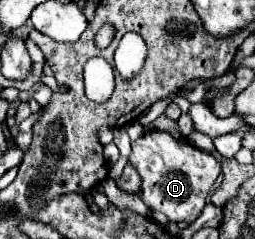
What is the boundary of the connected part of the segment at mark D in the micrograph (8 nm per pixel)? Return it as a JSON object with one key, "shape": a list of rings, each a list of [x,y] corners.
{"shape":[[[150,130],[144,136],[140,136],[138,140],[132,142],[132,154],[128,158],[128,164],[134,166],[142,178],[142,200],[150,210],[162,212],[164,216],[168,216],[170,222],[194,222],[194,218],[198,218],[198,214],[202,212],[206,198],[210,194],[212,184],[216,182],[216,178],[222,172],[222,164],[206,150],[200,150],[188,142],[182,142],[180,138],[172,136],[166,130]]]}

